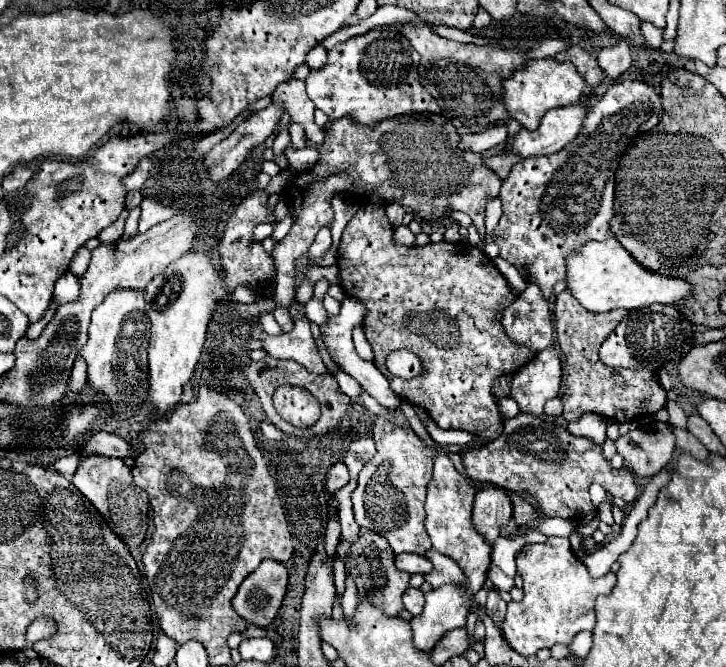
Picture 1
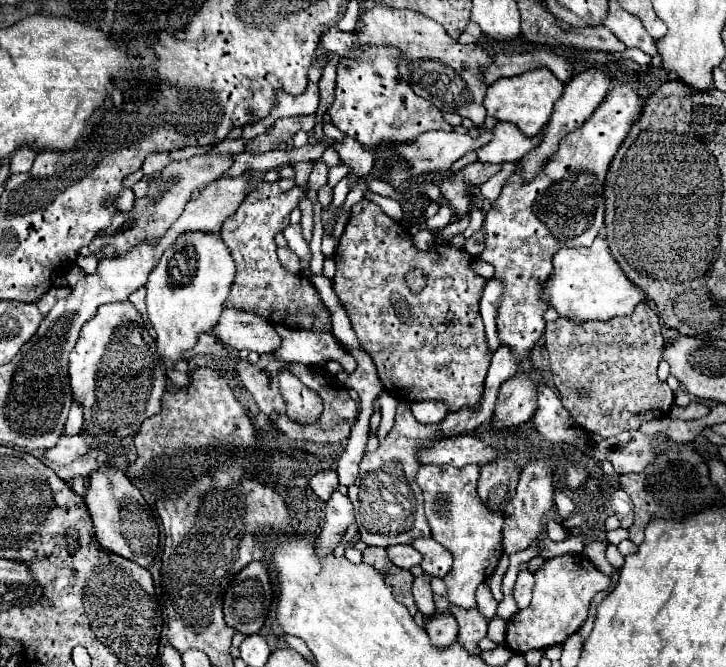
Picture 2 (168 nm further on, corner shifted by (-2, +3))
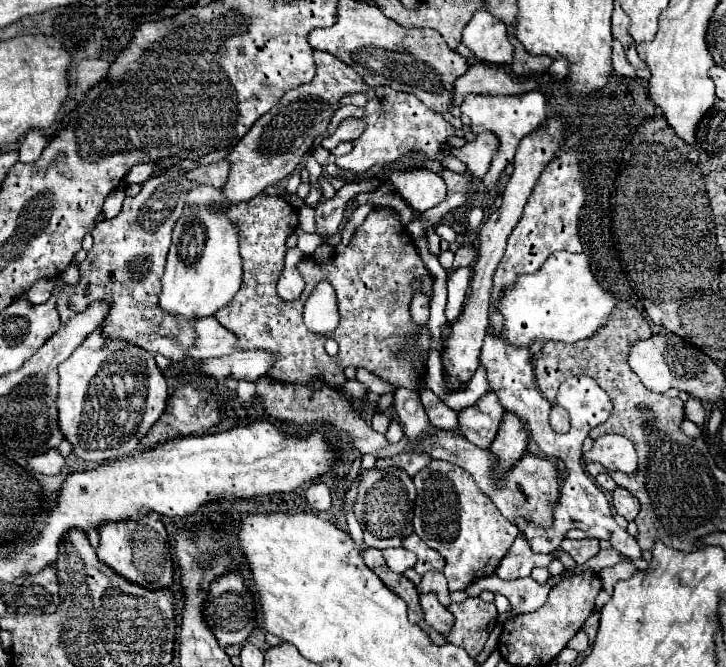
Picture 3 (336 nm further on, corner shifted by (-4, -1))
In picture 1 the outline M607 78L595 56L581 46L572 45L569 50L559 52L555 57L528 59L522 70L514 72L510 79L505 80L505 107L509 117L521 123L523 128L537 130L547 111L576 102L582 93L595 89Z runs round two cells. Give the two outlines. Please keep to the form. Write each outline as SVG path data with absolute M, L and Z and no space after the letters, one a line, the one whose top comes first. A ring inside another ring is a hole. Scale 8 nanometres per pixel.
M572 45L569 50L559 52L554 57L558 62L572 62L581 75L584 76L589 89L595 89L607 80L607 75L597 63L596 57L592 56L581 46Z
M554 57L528 59L522 70L513 73L503 82L504 102L509 117L521 123L526 130L537 130L543 116L551 109L576 102L582 93L589 90L583 75L572 62L558 62Z

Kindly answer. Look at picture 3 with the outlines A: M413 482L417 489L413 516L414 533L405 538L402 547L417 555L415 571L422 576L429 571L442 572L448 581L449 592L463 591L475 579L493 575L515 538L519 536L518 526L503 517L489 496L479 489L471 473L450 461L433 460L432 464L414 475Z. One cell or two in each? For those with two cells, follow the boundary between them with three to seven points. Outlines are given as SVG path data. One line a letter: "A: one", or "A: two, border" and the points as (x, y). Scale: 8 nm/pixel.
A: two, border (414, 533), (444, 559), (445, 564), (442, 571)

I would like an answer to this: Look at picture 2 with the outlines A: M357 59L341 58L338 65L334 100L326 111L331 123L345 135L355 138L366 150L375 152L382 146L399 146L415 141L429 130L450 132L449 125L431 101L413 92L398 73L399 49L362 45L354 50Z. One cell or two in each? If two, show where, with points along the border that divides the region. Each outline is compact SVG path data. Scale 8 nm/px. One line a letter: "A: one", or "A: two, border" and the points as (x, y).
A: one

